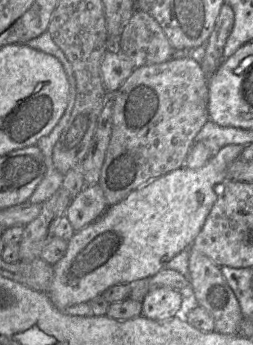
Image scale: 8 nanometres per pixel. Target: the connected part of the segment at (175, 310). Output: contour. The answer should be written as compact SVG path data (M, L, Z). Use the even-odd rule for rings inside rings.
M163 287L151 290L142 302L142 316L151 320L165 320L180 314L180 291Z

